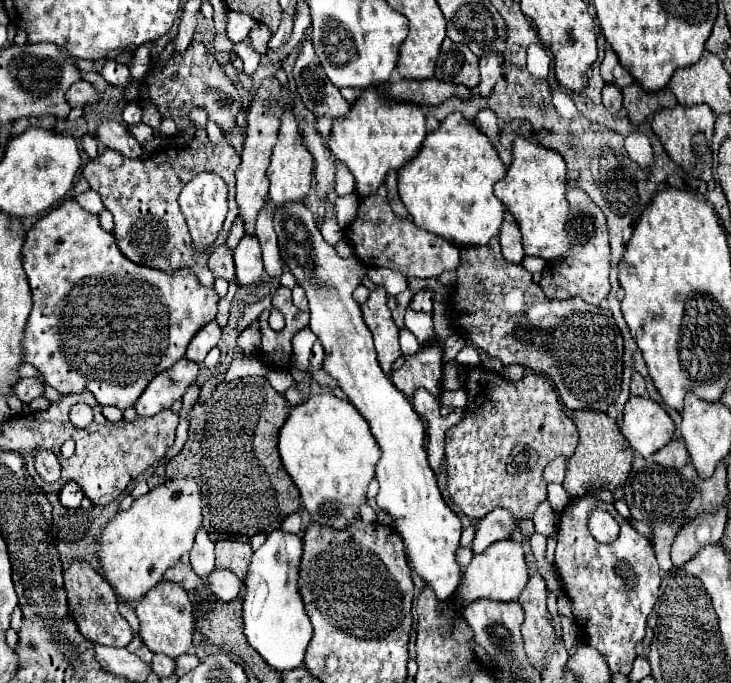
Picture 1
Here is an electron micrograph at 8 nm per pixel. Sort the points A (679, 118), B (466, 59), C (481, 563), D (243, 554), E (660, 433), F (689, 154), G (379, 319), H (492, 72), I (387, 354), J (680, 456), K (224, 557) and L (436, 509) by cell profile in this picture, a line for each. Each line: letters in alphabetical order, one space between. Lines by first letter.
A F
B
C
D K
E
G I
H
J
L

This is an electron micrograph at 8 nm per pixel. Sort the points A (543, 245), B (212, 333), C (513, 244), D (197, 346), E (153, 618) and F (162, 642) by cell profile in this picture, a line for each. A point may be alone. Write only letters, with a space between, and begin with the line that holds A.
A
B D
C
E F

